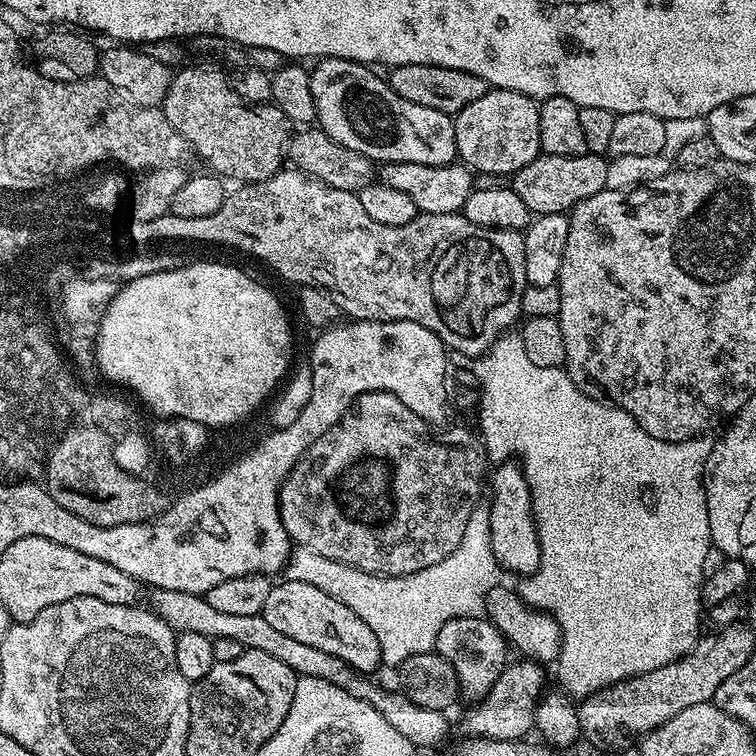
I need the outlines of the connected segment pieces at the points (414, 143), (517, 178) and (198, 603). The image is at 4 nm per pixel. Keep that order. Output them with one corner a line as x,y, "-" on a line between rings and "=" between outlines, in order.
320,58
315,62
316,69
313,67
310,72
310,94
314,94
316,124
320,131
334,138
334,142
342,142
342,146
350,146
350,150
358,150
358,154
366,154
366,158
381,165
418,162
424,166
442,166
457,159
453,117
442,110
430,110
430,106
406,102
406,98
394,94
387,79
369,65
342,58
=
541,154
534,158
534,162
522,166
514,173
510,180
510,187
536,216
568,214
586,198
604,191
607,169
608,160
603,155
585,154
558,158
=
161,588
151,589
152,605
151,611
154,612
161,620
172,627
173,632
179,634
189,632
190,634
206,634
213,638
221,636
222,638
234,638
242,642
246,650
262,650
266,654
271,654
273,658
278,658
278,662
283,662
285,666
290,666
297,677
309,676
310,678
322,678
374,706
402,738
406,738
415,744
417,749
432,748
435,744
440,744
448,736
448,720
444,712
438,710
426,710
426,706
418,706
410,702
410,698
404,695
403,691
387,692
384,688
379,688
372,681
372,678
365,678
361,673
356,672
349,664
342,662
342,658
334,658
334,654
326,654
326,650
318,650
314,646
306,646
302,642
289,638
287,634
282,634
266,622
262,614
221,614
210,606
208,600
195,592
179,592
178,590
162,590

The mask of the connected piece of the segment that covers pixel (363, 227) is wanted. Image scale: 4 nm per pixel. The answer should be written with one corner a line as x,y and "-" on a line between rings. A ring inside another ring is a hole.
295,166
285,167
275,172
268,180
261,180
259,184
245,183
236,193
225,195
224,205
224,236
228,240
236,240
236,250
241,253
249,252
257,256
264,264
269,264
284,280
289,280
295,286
318,287
324,289
338,301
338,308
345,317
353,320
389,320
390,322
418,322
418,326
426,326
434,334
438,334
445,349
453,353
461,352
467,358
479,358
491,348
501,334
507,333
512,323
515,325
521,319
520,303
526,287
524,278
524,237
520,232
511,232
505,228
483,228
470,222
460,212
450,214
426,214
421,212
414,218
414,222
406,222
406,226
382,226
382,222
374,222
370,214
362,206
359,195
350,190
338,190
310,174
300,171

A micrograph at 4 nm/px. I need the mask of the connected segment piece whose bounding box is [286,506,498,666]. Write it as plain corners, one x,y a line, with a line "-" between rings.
484,506
473,507
466,532
462,534
462,540
452,554
442,558
442,562
409,576
376,576
349,564
334,562
334,558
322,558
322,554
301,547
297,547
289,555
286,565
287,579
310,582
310,586
318,586
318,590
326,590
330,598
338,598
338,602
350,606
350,610
354,610
354,614
358,614
358,618
362,618
362,622
366,622
366,626
374,630
374,638
378,638
380,643
381,661
392,666
400,665
414,654
433,651
438,630
442,630
448,620
483,613
486,594
497,583
496,572
498,573
496,555
490,542
490,514

